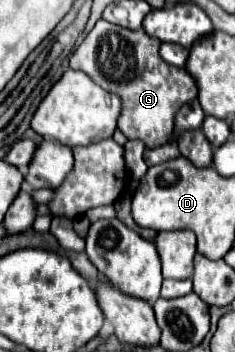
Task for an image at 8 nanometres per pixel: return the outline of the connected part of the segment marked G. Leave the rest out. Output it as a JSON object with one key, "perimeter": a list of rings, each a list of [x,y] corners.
{"perimeter":[[[98,20],[92,32],[70,56],[70,68],[86,72],[98,86],[118,94],[122,102],[118,130],[128,140],[142,140],[146,148],[162,146],[172,136],[174,114],[198,94],[194,78],[184,70],[166,64],[158,54],[158,38],[150,38],[142,28],[128,30],[106,20]]]}

